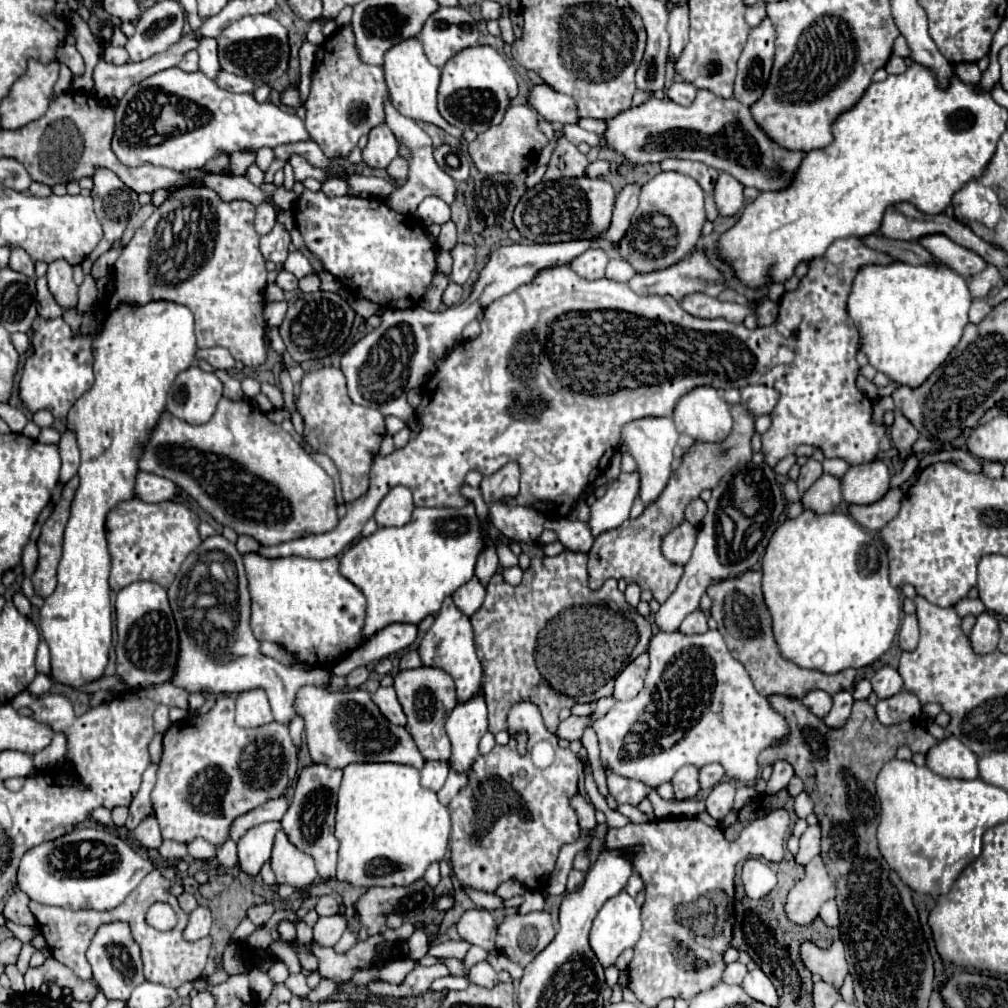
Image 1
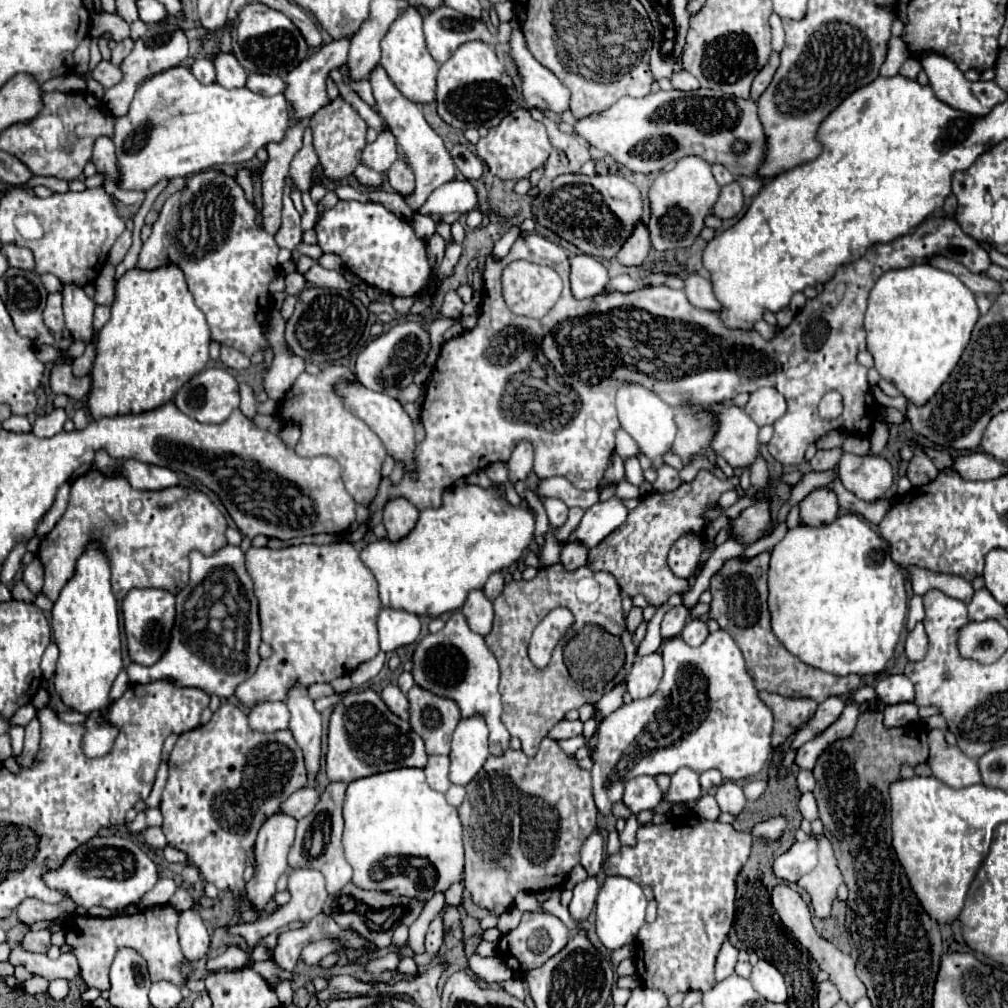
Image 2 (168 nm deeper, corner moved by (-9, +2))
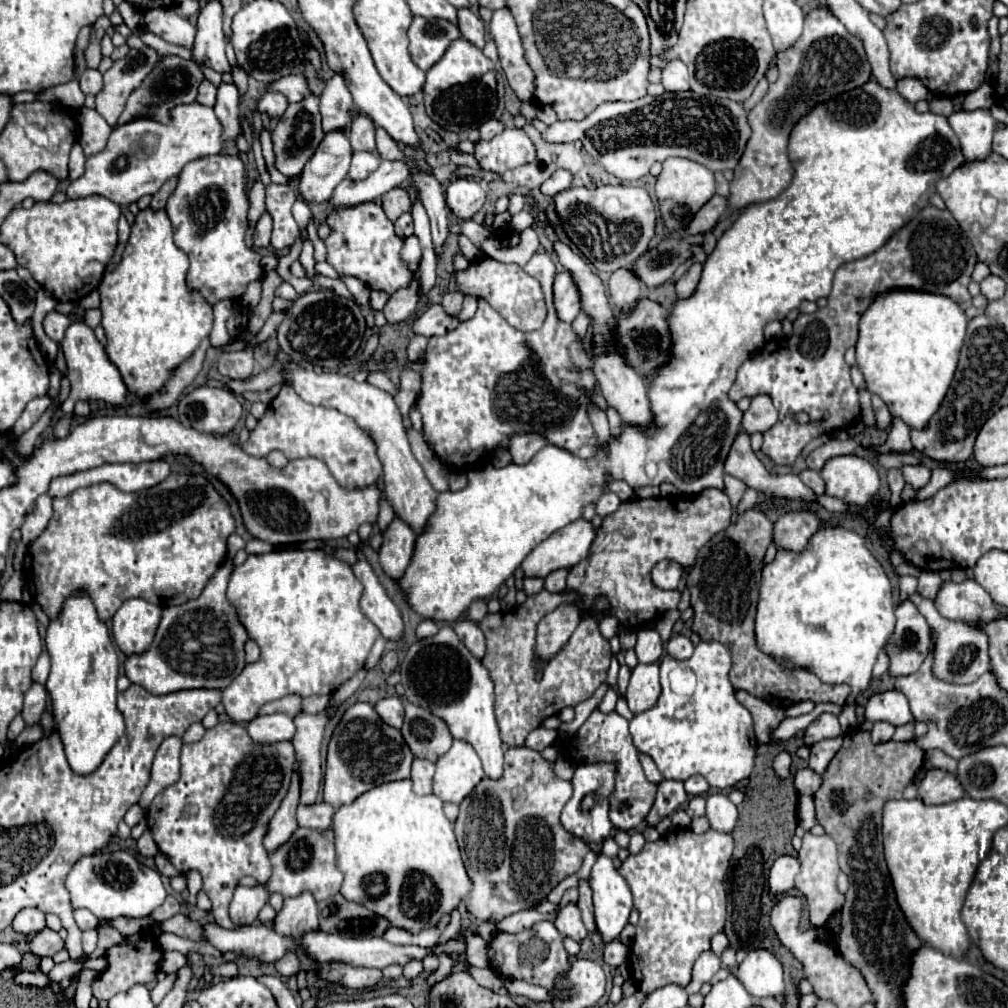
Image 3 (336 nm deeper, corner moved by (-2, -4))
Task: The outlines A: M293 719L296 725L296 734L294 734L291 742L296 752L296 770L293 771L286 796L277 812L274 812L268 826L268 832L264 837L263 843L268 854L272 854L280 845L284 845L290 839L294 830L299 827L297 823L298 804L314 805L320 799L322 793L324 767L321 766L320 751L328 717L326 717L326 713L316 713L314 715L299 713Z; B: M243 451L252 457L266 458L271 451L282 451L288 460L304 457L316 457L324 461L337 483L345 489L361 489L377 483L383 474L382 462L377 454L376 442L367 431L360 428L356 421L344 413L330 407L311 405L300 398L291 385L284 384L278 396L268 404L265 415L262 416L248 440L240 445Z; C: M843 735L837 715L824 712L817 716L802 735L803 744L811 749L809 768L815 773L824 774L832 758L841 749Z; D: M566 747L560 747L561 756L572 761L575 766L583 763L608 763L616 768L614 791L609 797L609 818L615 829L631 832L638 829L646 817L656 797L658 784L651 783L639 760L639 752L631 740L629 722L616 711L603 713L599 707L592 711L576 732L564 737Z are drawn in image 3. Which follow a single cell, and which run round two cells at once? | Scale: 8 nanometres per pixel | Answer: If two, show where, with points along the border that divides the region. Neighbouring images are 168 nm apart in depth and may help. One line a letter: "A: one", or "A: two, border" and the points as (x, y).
A: two, border (296, 768), (300, 778), (299, 803)
B: one
C: two, border (842, 738), (839, 736), (824, 738), (809, 746)
D: one

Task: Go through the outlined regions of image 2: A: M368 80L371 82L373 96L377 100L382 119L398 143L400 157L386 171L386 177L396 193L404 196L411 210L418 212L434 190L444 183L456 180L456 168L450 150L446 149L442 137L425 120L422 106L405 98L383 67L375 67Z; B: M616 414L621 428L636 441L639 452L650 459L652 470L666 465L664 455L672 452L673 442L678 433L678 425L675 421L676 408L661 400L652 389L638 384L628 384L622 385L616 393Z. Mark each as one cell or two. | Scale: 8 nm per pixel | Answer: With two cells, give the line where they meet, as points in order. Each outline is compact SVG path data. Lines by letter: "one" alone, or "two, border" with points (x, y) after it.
A: two, border (400, 155), (414, 174), (414, 188), (404, 196)
B: one

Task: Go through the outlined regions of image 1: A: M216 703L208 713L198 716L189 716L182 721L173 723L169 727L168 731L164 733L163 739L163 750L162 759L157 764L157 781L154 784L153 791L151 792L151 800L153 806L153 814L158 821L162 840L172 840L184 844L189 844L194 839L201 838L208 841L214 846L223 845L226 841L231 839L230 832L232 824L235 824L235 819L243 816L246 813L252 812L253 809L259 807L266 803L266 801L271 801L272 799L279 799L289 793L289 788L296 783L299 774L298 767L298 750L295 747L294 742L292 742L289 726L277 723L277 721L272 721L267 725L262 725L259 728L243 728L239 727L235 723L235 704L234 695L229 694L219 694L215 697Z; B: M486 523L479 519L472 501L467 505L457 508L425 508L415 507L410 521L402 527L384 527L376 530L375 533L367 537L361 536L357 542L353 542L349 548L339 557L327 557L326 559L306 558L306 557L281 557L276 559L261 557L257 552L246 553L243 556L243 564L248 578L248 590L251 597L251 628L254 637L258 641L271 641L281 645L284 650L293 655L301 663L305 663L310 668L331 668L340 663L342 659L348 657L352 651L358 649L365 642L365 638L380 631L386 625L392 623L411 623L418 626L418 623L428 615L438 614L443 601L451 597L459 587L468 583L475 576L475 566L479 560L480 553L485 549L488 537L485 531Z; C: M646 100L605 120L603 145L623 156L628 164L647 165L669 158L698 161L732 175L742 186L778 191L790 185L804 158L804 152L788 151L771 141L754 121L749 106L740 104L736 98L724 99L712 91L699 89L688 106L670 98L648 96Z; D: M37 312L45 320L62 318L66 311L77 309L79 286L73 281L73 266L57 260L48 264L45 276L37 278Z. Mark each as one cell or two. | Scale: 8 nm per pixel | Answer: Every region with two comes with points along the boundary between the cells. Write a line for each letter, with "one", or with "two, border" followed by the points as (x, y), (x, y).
A: one
B: two, border (340, 559), (339, 570), (361, 591), (366, 600), (366, 614), (362, 628), (365, 637)
C: one
D: two, border (45, 275), (53, 299), (64, 312)

